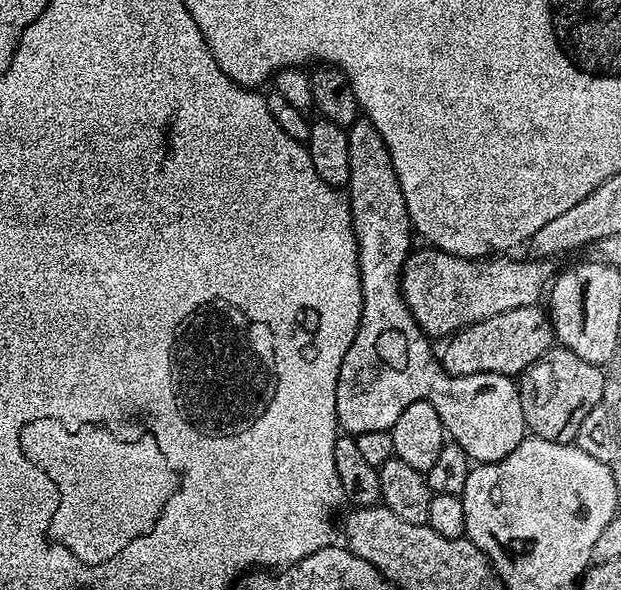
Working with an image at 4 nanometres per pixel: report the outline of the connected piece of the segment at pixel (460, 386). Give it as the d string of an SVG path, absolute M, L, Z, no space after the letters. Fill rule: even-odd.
M359 120L349 126L348 160L350 161L348 201L350 203L350 215L354 221L354 235L358 237L358 267L360 268L360 284L362 285L362 315L360 316L360 328L356 332L356 340L352 340L352 348L348 348L348 352L344 352L344 364L340 364L340 376L336 384L336 416L338 417L339 427L350 436L357 436L364 432L389 431L396 424L396 420L400 420L400 416L404 412L404 408L408 408L408 404L427 402L428 404L432 404L432 408L436 408L436 412L442 421L442 427L445 428L447 435L471 460L478 464L504 460L504 456L508 456L508 452L512 452L516 448L516 444L520 444L522 439L527 437L528 434L526 421L524 420L524 408L520 408L520 396L518 395L518 387L515 379L505 374L449 374L442 367L439 355L435 351L434 354L430 351L430 346L432 346L431 339L427 338L426 333L416 324L416 320L412 316L412 312L402 295L402 269L404 268L406 259L412 253L412 245L410 246L412 227L410 217L408 216L408 208L404 204L404 192L400 192L400 184L396 180L396 172L392 168L392 156L384 144L380 132L376 132L376 128L371 122Z

